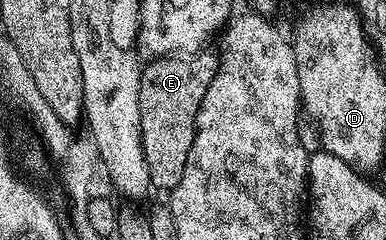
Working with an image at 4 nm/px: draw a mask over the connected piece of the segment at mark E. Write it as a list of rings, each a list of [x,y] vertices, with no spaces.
[[[202,49],[188,57],[166,57],[146,62],[141,68],[139,81],[139,113],[143,153],[147,157],[149,182],[162,193],[179,185],[183,169],[187,169],[187,153],[191,153],[197,132],[199,105],[207,94],[207,85],[217,72],[218,56]]]

